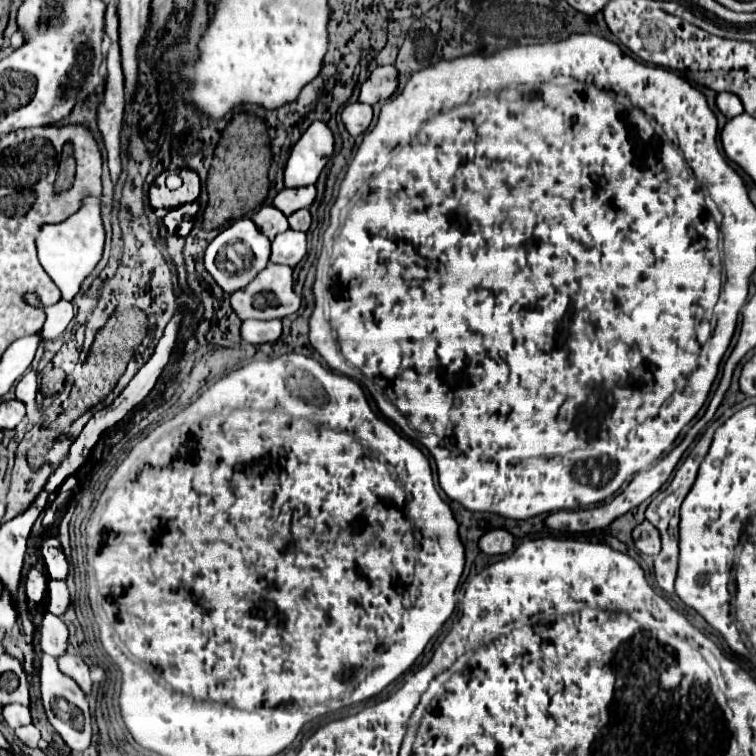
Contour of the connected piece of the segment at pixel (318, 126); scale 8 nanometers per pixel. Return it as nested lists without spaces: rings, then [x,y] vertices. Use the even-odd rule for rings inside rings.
[[[314,121],[290,151],[284,169],[284,185],[286,187],[314,185],[332,153],[334,153],[332,131],[322,121]]]

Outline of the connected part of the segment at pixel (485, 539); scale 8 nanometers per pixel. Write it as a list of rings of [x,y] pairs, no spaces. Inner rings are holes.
[[[488,529],[480,537],[480,549],[486,555],[506,555],[514,549],[514,535],[506,529]]]

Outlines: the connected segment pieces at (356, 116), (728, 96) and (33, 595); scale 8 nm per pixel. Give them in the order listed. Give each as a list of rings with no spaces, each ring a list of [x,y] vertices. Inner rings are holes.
[[[348,103],[342,109],[342,121],[344,121],[346,131],[352,137],[358,137],[368,131],[368,125],[372,121],[372,107],[364,103]]]
[[[718,93],[716,105],[718,105],[718,109],[724,113],[724,117],[728,117],[728,119],[744,113],[744,107],[742,107],[740,97],[734,95],[734,93]]]
[[[32,567],[26,573],[26,597],[28,597],[28,605],[40,603],[44,593],[46,593],[46,575],[40,569]]]

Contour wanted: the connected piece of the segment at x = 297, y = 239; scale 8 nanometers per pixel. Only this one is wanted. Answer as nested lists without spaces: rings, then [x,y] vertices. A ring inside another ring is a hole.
[[[284,231],[272,241],[272,263],[296,267],[300,259],[306,255],[306,235],[302,231]]]

